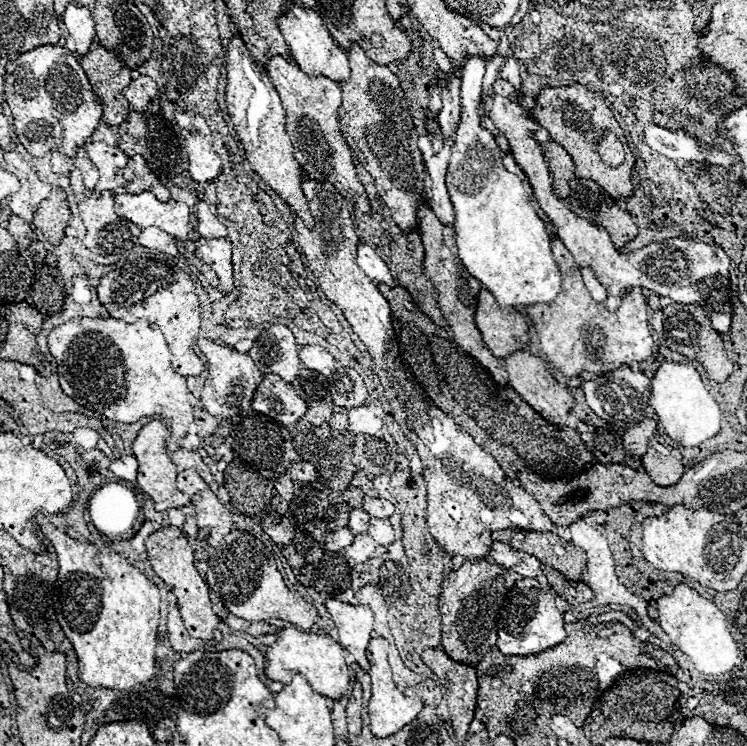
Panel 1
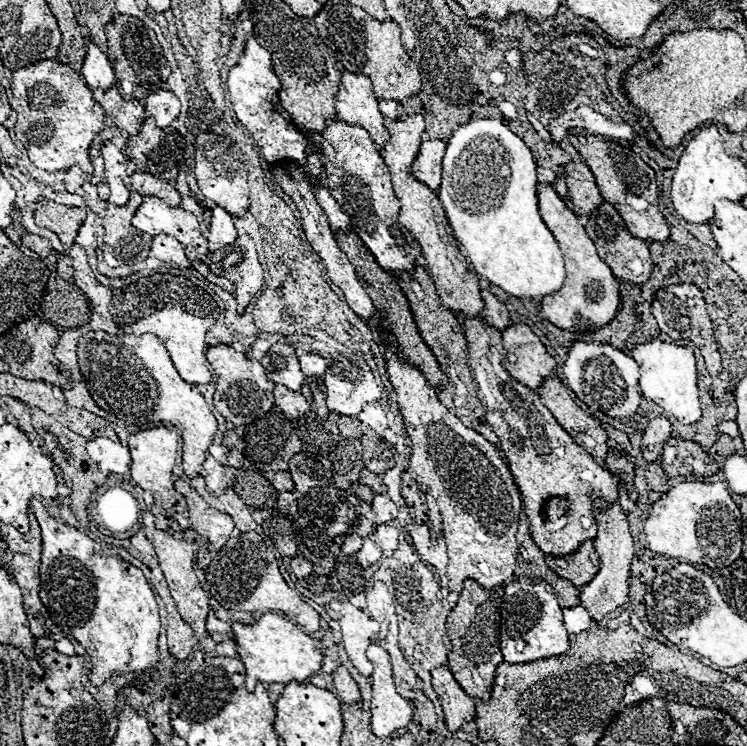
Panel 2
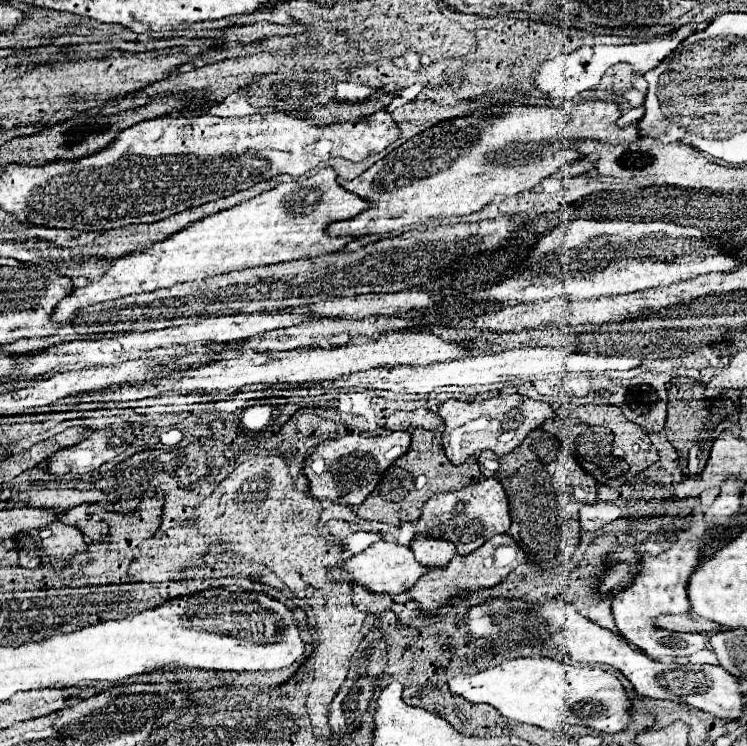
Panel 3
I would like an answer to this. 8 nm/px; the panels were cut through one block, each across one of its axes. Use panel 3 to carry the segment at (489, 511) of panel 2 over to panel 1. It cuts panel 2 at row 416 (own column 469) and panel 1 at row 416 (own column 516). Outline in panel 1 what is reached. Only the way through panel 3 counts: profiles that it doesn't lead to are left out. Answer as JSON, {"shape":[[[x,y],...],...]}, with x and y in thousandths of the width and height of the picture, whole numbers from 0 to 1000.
{"shape":[[[407,231],[404,255],[412,265],[412,279],[423,292],[423,303],[418,308],[412,308],[412,303],[399,290],[394,292],[394,308],[399,311],[399,324],[410,343],[410,354],[426,373],[426,381],[431,383],[436,399],[442,399],[458,416],[471,442],[493,466],[493,475],[501,485],[501,499],[506,501],[514,531],[522,542],[522,552],[565,614],[565,638],[573,657],[570,700],[581,724],[597,735],[600,743],[616,743],[624,751],[635,751],[653,745],[661,710],[696,708],[739,713],[744,705],[731,694],[723,676],[701,654],[677,641],[669,622],[627,582],[616,579],[608,563],[578,542],[552,501],[541,493],[525,440],[522,408],[506,391],[503,381],[487,370],[477,351],[482,319],[469,290],[466,268],[458,265],[458,260],[452,260],[442,247],[423,244]]]}

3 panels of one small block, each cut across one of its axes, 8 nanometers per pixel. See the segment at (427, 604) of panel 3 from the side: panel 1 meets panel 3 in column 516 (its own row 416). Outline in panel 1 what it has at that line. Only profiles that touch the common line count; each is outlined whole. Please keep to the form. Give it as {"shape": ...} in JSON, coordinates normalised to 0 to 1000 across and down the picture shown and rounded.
{"shape":[[[691,469],[680,480],[675,480],[675,493],[680,496],[683,504],[683,517],[720,552],[726,555],[736,568],[744,568],[750,574],[758,571],[758,555],[768,544],[766,528],[760,525],[758,517],[750,517],[739,501],[731,493],[731,485],[720,477],[712,477],[707,469]]]}

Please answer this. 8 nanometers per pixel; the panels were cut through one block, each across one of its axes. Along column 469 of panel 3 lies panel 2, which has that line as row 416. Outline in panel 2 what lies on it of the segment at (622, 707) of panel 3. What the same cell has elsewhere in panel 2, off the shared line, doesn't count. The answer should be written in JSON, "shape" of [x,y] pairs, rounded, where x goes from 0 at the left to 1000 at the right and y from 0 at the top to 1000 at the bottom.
{"shape":[[[876,453],[870,458],[851,461],[843,469],[843,475],[857,493],[857,520],[867,536],[886,544],[910,568],[929,568],[937,563],[940,547],[934,539],[934,517],[932,517],[934,501],[932,501],[932,483],[926,466]]]}

